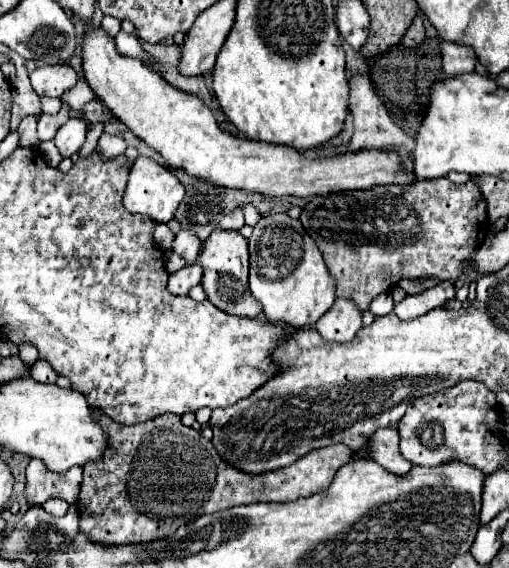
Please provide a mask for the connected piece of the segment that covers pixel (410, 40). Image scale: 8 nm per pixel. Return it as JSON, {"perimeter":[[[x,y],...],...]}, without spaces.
{"perimeter":[[[417,16],[415,20],[413,20],[413,24],[409,26],[409,30],[407,30],[407,34],[403,36],[403,46],[407,46],[407,48],[413,48],[413,46],[419,46],[421,42],[423,42],[423,38],[425,38],[425,28],[423,28],[423,22],[421,22],[421,18]]]}

